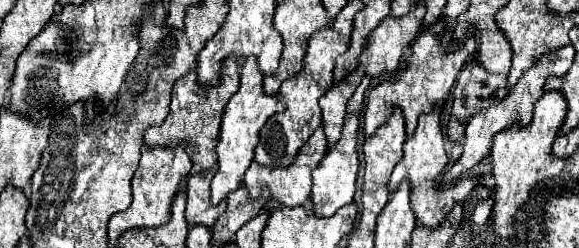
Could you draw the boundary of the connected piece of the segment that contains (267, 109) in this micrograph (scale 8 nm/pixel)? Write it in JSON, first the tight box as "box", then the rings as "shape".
{"box":[210,57,282,205],"shape":[[[250,57],[244,65],[242,65],[242,73],[240,73],[240,89],[236,91],[236,95],[226,103],[224,115],[222,115],[222,125],[220,125],[220,135],[218,135],[218,143],[214,147],[216,157],[218,157],[218,171],[212,179],[212,197],[210,203],[218,205],[220,201],[224,201],[230,193],[234,193],[240,185],[242,185],[242,177],[246,173],[246,169],[252,163],[252,153],[254,153],[254,145],[258,145],[258,133],[264,127],[264,123],[274,115],[280,113],[282,103],[278,101],[278,97],[270,97],[262,91],[262,73],[254,61],[254,57]]]}

